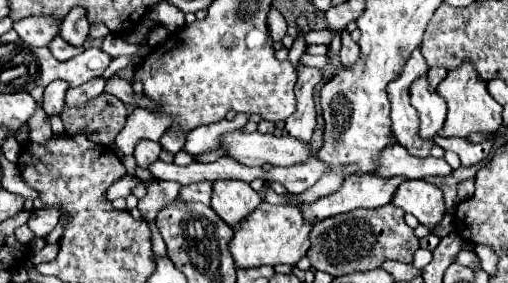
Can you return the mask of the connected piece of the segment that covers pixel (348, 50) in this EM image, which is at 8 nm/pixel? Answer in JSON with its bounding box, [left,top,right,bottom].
[341,31,359,69]

